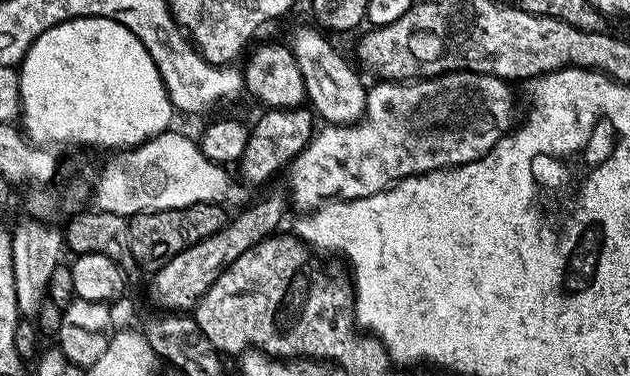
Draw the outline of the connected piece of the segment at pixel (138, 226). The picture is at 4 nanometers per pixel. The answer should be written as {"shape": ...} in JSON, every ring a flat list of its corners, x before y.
{"shape":[[198,203,181,209,164,211,142,211,139,215,130,216,129,237,131,238,131,257,136,264,154,273,163,268,177,253,197,245,205,237,217,233,228,222,224,208,218,203]]}

